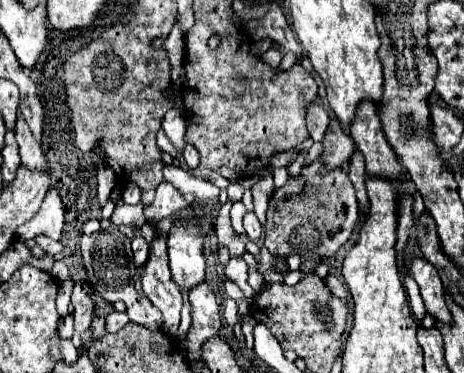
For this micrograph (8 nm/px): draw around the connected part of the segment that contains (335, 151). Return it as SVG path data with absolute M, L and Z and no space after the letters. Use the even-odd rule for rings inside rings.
M336 119L330 121L330 127L326 131L322 145L324 145L324 151L320 159L324 161L326 169L340 169L348 165L348 157L352 157L352 153L356 151L352 137L340 127Z

